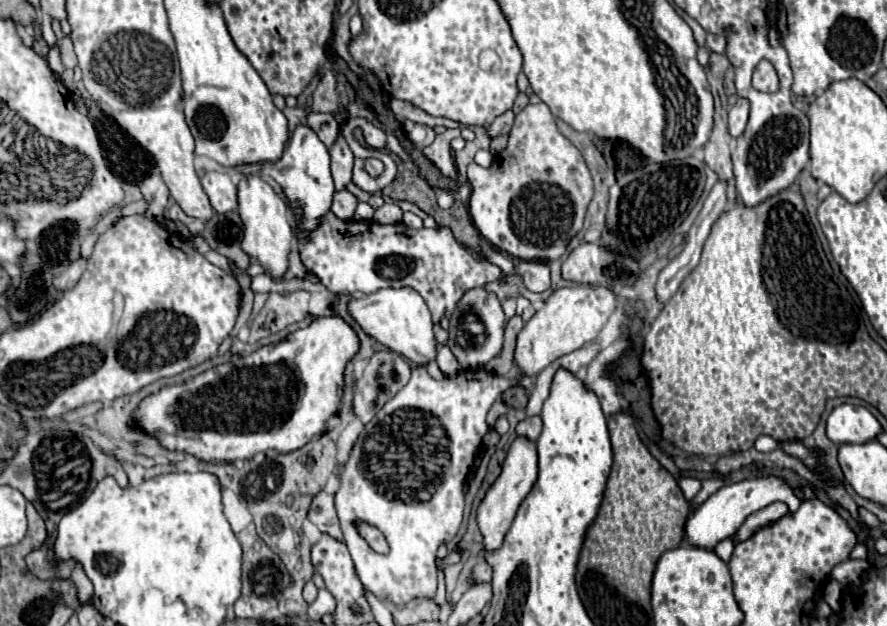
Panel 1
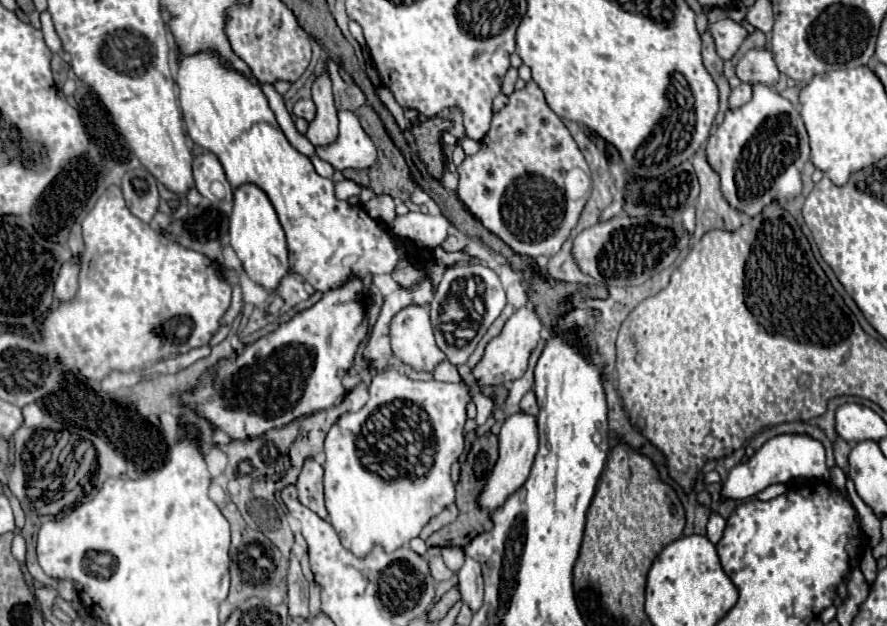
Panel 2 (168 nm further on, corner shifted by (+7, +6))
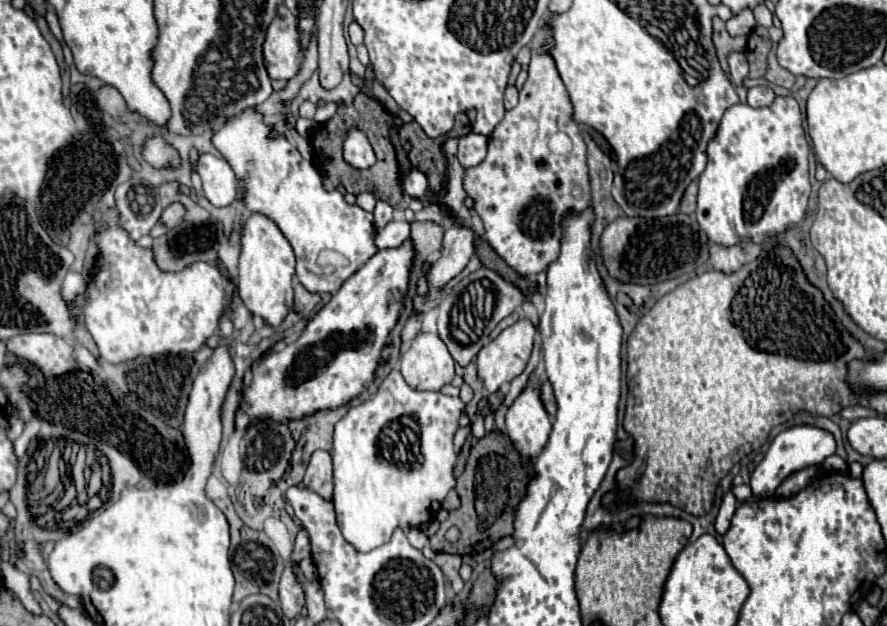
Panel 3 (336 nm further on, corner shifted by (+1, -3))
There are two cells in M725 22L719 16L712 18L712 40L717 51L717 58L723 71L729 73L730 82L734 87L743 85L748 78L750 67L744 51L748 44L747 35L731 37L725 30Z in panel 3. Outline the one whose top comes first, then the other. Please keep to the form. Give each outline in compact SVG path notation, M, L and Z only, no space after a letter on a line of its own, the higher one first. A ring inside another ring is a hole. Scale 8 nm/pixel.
M719 16L712 18L713 36L712 40L717 51L717 58L723 67L723 71L728 71L728 56L732 52L744 52L748 44L747 35L737 35L731 37L725 30L725 22Z
M732 52L728 56L728 68L730 82L734 87L743 85L745 78L748 78L750 67L744 52Z

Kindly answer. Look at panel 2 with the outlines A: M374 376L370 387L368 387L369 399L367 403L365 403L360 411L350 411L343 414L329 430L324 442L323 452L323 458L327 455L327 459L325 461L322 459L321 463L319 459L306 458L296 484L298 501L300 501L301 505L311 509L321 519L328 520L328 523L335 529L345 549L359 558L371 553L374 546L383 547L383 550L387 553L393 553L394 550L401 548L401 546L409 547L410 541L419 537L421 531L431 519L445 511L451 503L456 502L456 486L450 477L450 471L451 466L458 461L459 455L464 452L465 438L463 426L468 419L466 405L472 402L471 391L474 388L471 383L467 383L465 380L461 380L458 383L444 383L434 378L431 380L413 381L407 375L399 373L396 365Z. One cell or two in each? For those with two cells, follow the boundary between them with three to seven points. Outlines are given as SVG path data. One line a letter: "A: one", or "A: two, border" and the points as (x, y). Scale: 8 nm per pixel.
A: two, border (322, 462), (323, 501), (328, 519)

